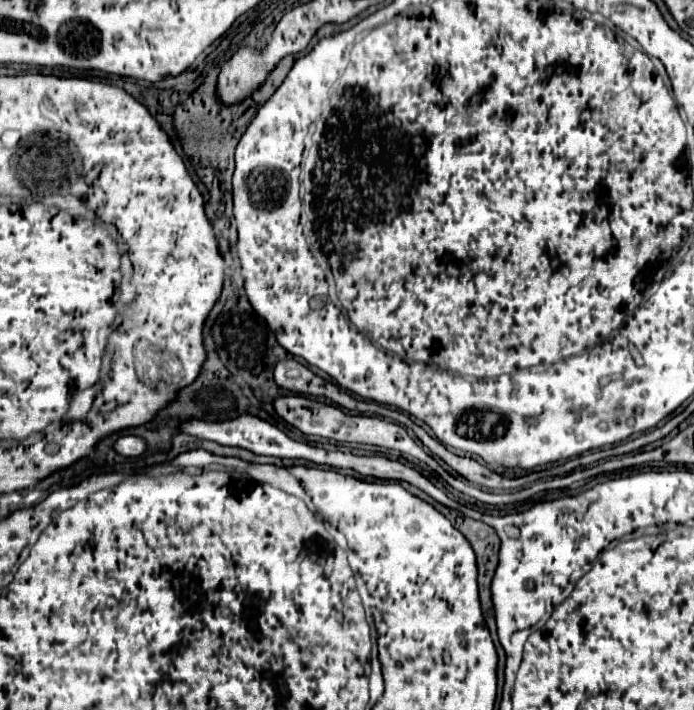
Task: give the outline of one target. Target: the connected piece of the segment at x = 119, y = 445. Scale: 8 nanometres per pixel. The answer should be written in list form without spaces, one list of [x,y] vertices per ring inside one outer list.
[[[121,435],[113,443],[113,449],[123,457],[137,457],[145,451],[145,441],[141,437],[135,437],[135,435]]]

